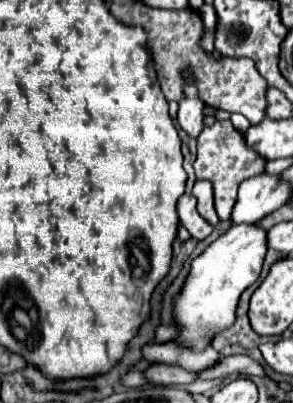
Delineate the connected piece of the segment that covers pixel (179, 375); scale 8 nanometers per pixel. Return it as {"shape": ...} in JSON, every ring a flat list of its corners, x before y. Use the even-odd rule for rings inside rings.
{"shape":[[154,364,146,370,146,378,152,384,160,384,160,382,188,384,188,382,194,382,198,378,198,372,190,372,190,370,184,370,180,366,172,366,172,364]]}

